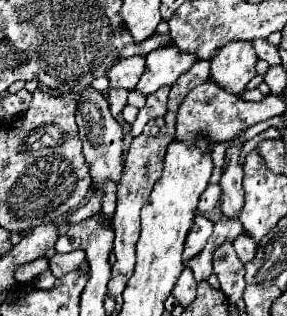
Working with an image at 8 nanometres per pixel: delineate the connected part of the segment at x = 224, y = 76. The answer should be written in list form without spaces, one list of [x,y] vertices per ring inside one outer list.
[[[230,41],[212,57],[210,79],[228,93],[240,93],[256,75],[256,61],[258,55],[250,41]]]

